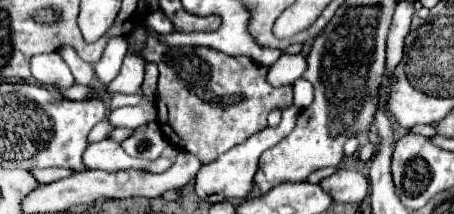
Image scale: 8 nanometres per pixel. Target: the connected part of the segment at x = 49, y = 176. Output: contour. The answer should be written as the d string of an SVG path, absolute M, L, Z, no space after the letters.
M45 168L45 170L31 170L31 172L41 184L49 184L73 174L73 170L67 170L67 168Z

